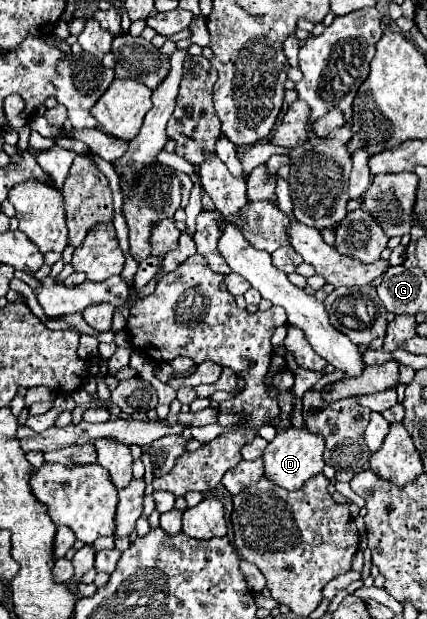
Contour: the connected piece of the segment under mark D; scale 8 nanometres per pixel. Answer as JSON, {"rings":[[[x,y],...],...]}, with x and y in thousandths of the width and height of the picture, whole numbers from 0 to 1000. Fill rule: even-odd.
{"rings":[[[677,690],[677,693],[653,693],[644,709],[630,712],[625,729],[616,732],[616,745],[621,745],[621,767],[653,787],[667,787],[677,793],[705,790],[705,784],[738,771],[742,764],[756,761],[756,725],[761,725],[761,712],[752,700],[728,700],[724,693],[705,690]]]}

